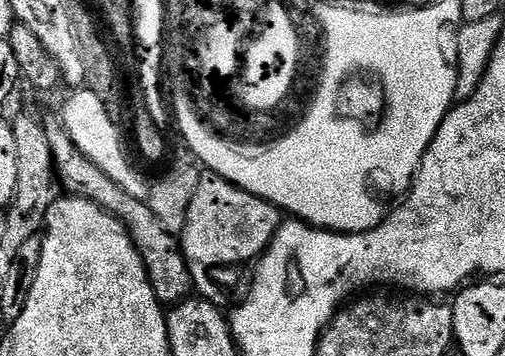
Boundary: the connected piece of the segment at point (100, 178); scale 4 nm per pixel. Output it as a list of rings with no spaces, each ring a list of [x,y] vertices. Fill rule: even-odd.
[[[53,123],[47,125],[47,135],[49,147],[52,151],[52,158],[55,161],[55,172],[60,186],[63,185],[68,194],[73,197],[83,197],[95,205],[101,206],[107,213],[113,214],[125,226],[134,241],[139,254],[142,255],[143,266],[147,268],[149,283],[153,287],[153,295],[157,295],[160,303],[167,307],[174,307],[180,301],[188,300],[192,296],[193,286],[187,260],[183,254],[183,247],[180,238],[174,233],[170,233],[153,215],[150,204],[135,197],[134,192],[122,189],[113,179],[109,179],[97,168],[87,156],[81,152],[71,141],[71,136],[67,130]]]

